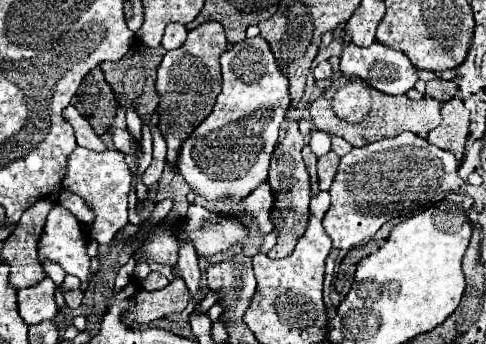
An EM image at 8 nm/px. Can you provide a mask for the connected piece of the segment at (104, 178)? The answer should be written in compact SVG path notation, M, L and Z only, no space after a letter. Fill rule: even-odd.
M78 146L68 158L62 188L82 196L84 202L94 208L96 220L90 226L90 236L98 240L98 244L110 244L114 234L128 224L128 196L132 190L130 182L132 182L132 174L128 170L128 164L124 162L124 154L118 150L94 152Z

